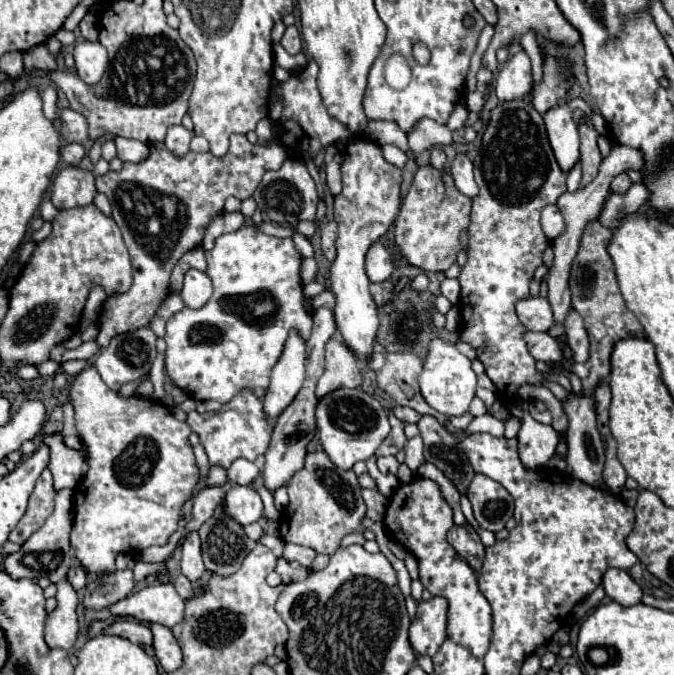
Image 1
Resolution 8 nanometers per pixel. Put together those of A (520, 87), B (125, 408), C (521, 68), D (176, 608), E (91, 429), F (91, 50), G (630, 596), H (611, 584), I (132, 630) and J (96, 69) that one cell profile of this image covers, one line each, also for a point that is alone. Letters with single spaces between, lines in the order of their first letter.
A C
B E
D
F J
G H
I

